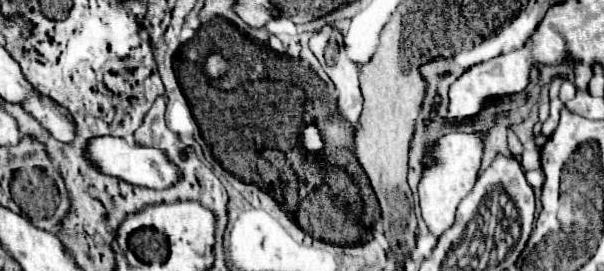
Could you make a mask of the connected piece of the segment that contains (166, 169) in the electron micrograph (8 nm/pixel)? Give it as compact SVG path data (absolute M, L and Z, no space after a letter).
M94 136L86 142L86 150L84 156L88 158L88 162L102 174L124 180L128 184L136 184L136 186L146 186L146 188L168 188L172 186L180 172L178 168L166 158L164 152L160 152L158 148L146 148L140 144L134 144L130 140L124 138L114 138L114 136Z

